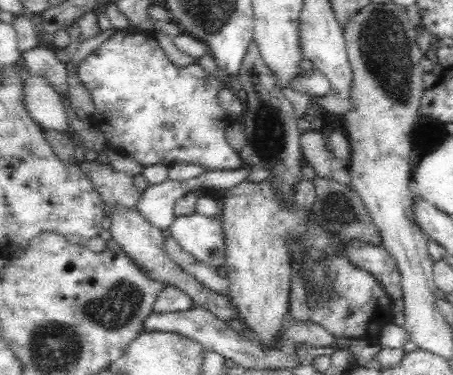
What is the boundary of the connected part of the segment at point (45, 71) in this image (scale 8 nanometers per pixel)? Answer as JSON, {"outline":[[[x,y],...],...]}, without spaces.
{"outline":[[[37,44],[36,47],[20,52],[20,62],[27,66],[31,74],[47,77],[53,88],[66,94],[66,63],[59,63],[55,58],[55,49]]]}

